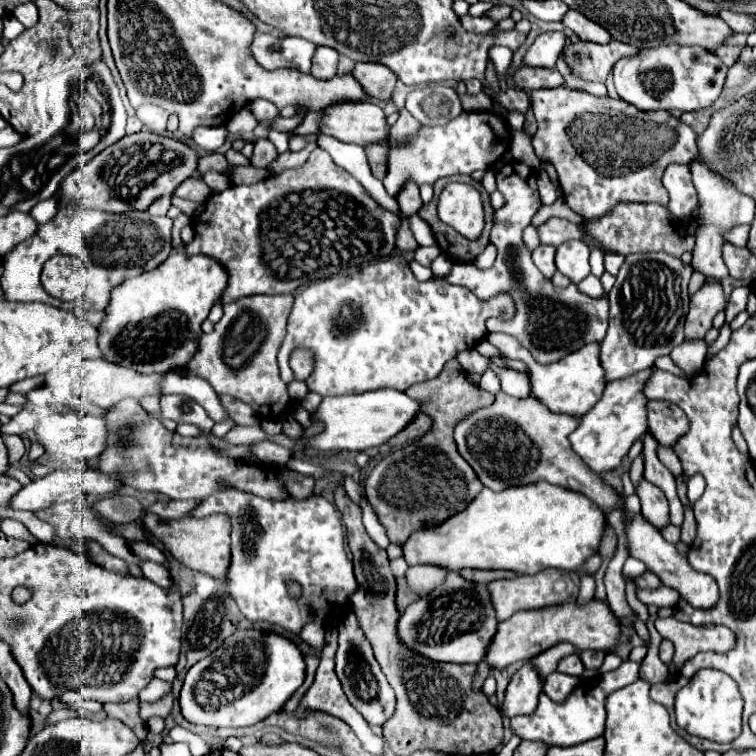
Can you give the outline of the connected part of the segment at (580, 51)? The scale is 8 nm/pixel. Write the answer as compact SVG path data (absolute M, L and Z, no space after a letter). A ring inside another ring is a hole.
M612 39L606 45L578 41L578 43L572 43L568 49L564 49L562 55L570 63L576 75L588 81L604 83L614 63L624 55L634 55L636 51L638 51L636 47ZM570 59L574 59L574 63Z

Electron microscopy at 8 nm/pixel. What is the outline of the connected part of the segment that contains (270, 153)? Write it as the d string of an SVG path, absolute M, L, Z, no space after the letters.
M256 139L254 141L254 155L250 159L250 163L254 167L268 167L274 159L276 159L276 149L268 139Z

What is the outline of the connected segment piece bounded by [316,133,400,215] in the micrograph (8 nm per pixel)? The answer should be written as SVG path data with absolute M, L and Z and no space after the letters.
M324 133L318 135L316 145L318 145L320 149L326 149L326 151L330 153L330 157L334 159L336 165L348 169L348 171L366 187L366 191L368 191L382 207L394 209L396 215L400 213L396 199L392 199L392 197L386 193L382 181L378 181L378 179L372 175L364 147L340 143L340 141L336 141L336 139L324 135Z

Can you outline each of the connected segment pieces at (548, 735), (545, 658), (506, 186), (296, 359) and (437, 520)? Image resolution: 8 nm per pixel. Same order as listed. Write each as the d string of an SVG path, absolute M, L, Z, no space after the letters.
M624 661L616 671L592 677L592 679L584 679L574 691L572 695L566 699L564 705L552 703L552 699L548 699L544 693L540 695L540 703L538 709L532 715L526 717L512 717L510 719L510 729L514 735L518 735L520 739L530 739L530 741L544 741L550 745L558 745L558 747L572 747L590 739L596 739L600 735L604 735L604 723L606 723L606 699L610 693L614 693L616 689L622 689L630 683L634 683L640 679L640 664L632 663L632 661Z
M558 643L558 645L550 647L548 651L536 655L536 657L532 659L532 663L536 665L536 669L540 669L542 677L546 677L548 673L552 673L552 671L558 667L558 661L560 661L562 657L574 655L574 651L578 651L574 645L570 645L570 643Z
M506 163L496 173L498 191L504 195L506 205L496 211L494 215L494 229L492 229L492 245L498 249L496 263L480 271L474 263L456 263L452 273L446 277L450 283L468 287L476 297L490 299L500 293L508 293L516 303L516 315L508 321L502 319L488 319L488 331L508 333L522 347L526 347L538 363L554 363L564 355L576 351L584 343L602 341L606 335L606 319L600 321L600 309L608 309L608 299L586 299L580 295L576 285L566 289L554 287L544 275L540 275L538 267L532 263L532 253L522 241L522 229L532 223L532 217L542 207L538 187L536 187L536 171L524 163Z
M296 349L290 359L290 367L296 380L306 380L314 369L314 355L307 349Z
M456 359L444 365L444 371L424 383L412 385L408 391L420 399L424 413L432 415L434 425L428 435L412 445L392 451L378 461L366 479L366 499L372 505L378 521L386 527L390 543L404 545L408 537L420 529L434 529L452 515L464 511L472 499L482 491L482 483L472 467L460 457L454 443L454 427L474 411L494 403L494 395L468 383L466 371Z

